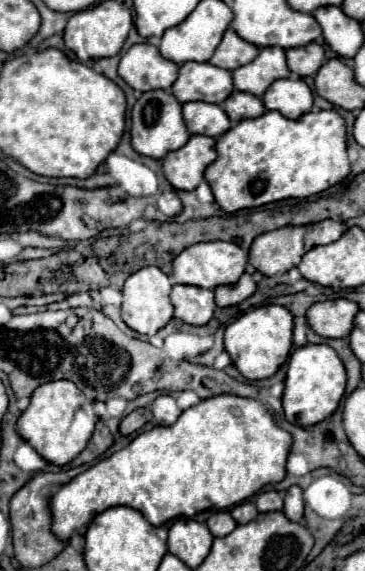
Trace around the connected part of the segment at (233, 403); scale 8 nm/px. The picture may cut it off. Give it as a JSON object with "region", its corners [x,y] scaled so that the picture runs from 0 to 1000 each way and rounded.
{"region":[[[605,690],[501,718],[474,746],[425,746],[381,760],[353,781],[310,799],[266,809],[195,844],[173,848],[162,862],[134,872],[140,932],[156,946],[189,949],[200,935],[227,935],[244,914],[299,886],[353,886],[397,904],[419,921],[447,921],[468,907],[529,907],[556,893],[622,893],[699,869],[726,848],[753,848],[781,837],[781,806],[797,785],[797,760],[748,739],[737,718],[688,697]]]}

